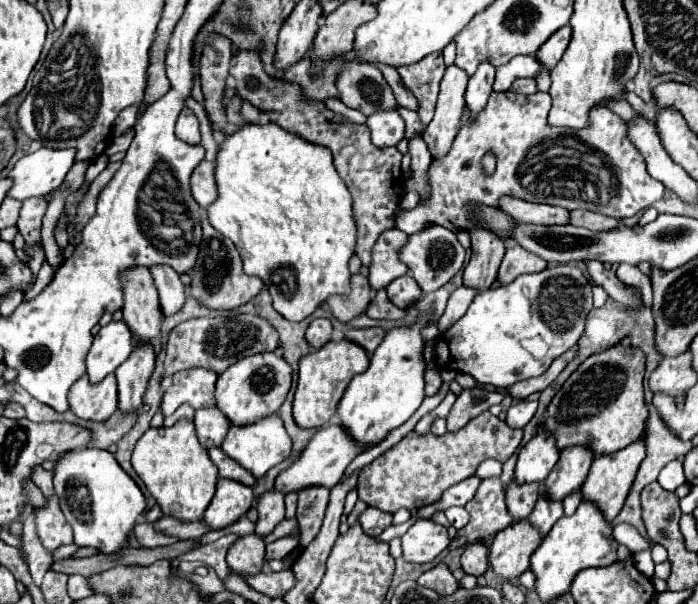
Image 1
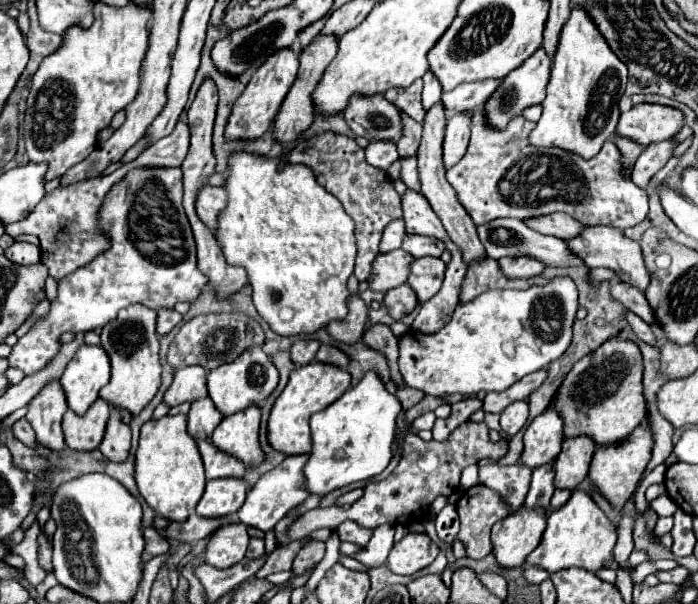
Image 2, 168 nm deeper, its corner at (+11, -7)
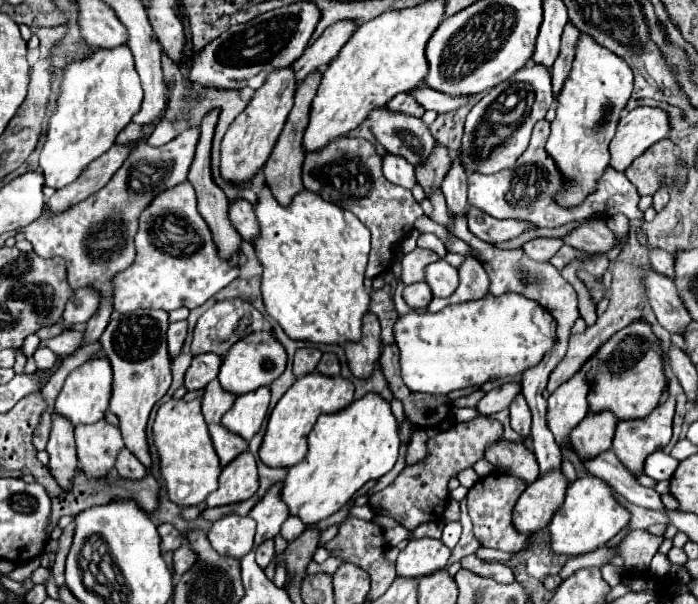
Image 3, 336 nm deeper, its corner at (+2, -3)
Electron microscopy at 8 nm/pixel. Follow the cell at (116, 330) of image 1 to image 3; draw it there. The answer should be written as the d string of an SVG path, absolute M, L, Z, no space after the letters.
M91 358L85 364L81 364L79 368L75 368L63 388L61 394L55 402L55 410L59 414L63 414L65 418L69 418L75 426L77 424L93 424L97 420L101 420L107 412L109 406L109 398L111 398L111 382L113 382L113 368L109 366L107 358Z

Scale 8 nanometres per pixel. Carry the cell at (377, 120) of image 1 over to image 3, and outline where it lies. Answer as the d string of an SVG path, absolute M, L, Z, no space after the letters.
M385 154L383 156L383 174L389 182L399 184L403 188L413 188L415 184L415 170L413 166L409 166L409 162L405 162L405 158L397 158L395 154Z

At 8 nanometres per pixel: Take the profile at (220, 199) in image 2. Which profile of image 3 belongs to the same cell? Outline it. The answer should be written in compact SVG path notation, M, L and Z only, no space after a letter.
M237 198L229 204L229 220L233 228L241 234L241 238L247 242L253 238L253 234L259 234L253 204L247 202L245 198Z

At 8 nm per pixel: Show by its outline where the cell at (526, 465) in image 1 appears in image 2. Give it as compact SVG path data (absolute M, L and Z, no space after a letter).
M554 406L536 416L524 432L524 452L520 462L530 468L554 462L564 442L564 420Z

